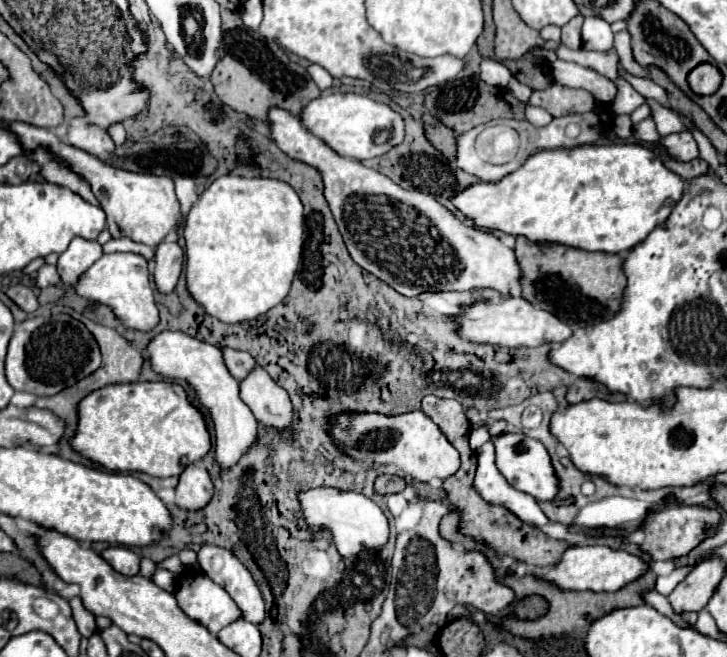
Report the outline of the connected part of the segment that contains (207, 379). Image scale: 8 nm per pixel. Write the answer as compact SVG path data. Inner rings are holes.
M161 331L145 347L147 361L155 373L167 379L187 381L199 403L205 407L215 429L215 461L221 471L231 469L251 447L259 445L257 419L239 395L239 379L235 379L223 359L223 351L215 345L203 343L181 331Z

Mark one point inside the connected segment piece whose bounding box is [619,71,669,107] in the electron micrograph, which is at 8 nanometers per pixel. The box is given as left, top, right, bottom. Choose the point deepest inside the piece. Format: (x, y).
(646, 86)

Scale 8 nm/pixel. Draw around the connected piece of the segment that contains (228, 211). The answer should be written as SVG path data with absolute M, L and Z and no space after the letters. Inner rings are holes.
M217 177L185 219L187 287L205 313L223 323L251 321L281 303L303 251L303 205L283 181Z

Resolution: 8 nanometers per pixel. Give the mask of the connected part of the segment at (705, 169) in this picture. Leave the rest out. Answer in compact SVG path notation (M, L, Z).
M663 153L663 161L665 161L667 169L677 173L685 181L691 181L695 177L701 177L701 175L709 173L709 165L703 159L695 159L695 161L689 161L689 163L679 163L679 161L671 159L667 153Z

